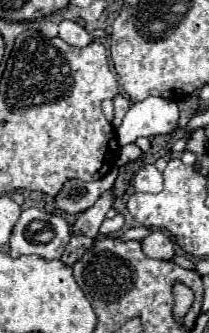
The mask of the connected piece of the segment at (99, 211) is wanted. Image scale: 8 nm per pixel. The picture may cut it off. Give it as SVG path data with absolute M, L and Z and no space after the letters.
M107 190L101 194L101 198L85 212L79 214L79 218L75 220L73 224L73 232L77 234L85 234L89 238L97 238L99 234L99 226L101 222L105 220L105 214L109 212L109 208L113 206L115 202L115 192L113 190Z

